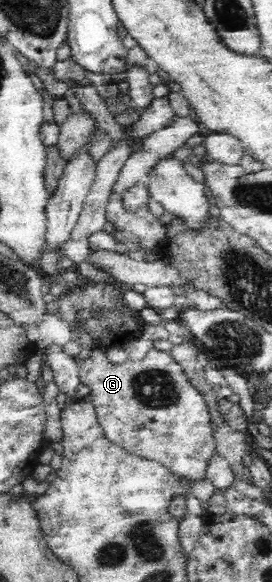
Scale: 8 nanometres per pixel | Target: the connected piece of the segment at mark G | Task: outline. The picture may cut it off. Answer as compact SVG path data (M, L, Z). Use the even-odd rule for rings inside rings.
M152 346L141 361L127 359L115 364L103 350L95 348L91 351L91 356L83 361L79 360L79 364L81 383L90 389L91 402L109 440L133 455L159 462L188 481L197 482L205 478L211 457L218 454L211 412L207 411L205 398L189 382L183 368L173 360L169 352Z

